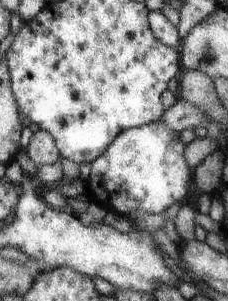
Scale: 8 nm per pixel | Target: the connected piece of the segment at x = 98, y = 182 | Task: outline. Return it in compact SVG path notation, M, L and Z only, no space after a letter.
M154 121L125 128L110 141L110 144L106 145L106 150L98 158L89 162L90 176L83 180L86 187L85 194L89 201L98 202L104 209L116 215L126 216L132 210L146 212L146 214L161 213L172 202L178 202L188 194L192 171L184 160L184 148L180 136L170 128L166 128L162 122Z

